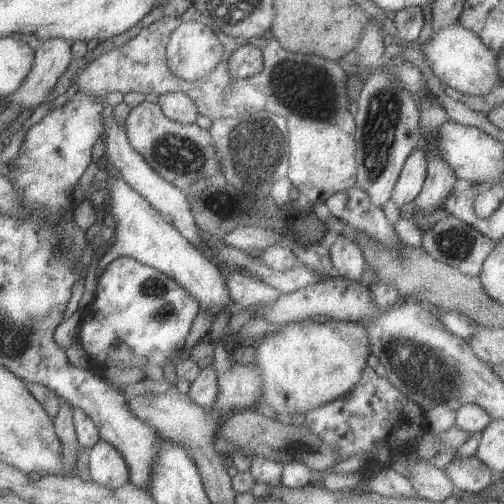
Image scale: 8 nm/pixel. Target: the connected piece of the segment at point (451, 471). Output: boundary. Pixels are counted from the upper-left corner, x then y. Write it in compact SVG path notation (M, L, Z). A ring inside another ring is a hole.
M478 456L451 460L444 469L457 489L469 493L479 493L492 486L499 477Z

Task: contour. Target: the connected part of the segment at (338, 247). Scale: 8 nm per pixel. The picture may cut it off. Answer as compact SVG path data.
M340 232L336 241L331 244L330 252L339 276L363 282L369 266L361 246L351 234Z

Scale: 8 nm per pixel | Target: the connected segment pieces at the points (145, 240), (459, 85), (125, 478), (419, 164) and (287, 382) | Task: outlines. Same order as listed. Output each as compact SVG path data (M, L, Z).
M123 177L113 178L109 191L111 203L108 211L116 221L117 238L99 259L95 271L96 286L111 262L121 256L129 256L129 258L137 258L143 264L149 264L157 270L164 271L165 274L174 278L185 287L187 292L193 294L195 300L199 300L199 306L211 314L212 322L216 320L216 315L220 310L226 306L235 305L231 292L227 288L227 278L223 276L219 266L208 259L202 250L183 238L175 225L165 222L162 212L159 212L147 198L143 198L143 195L139 194L135 188L131 188Z
M460 22L439 32L433 30L429 43L421 48L430 69L441 82L463 94L487 96L503 84L499 76L499 52L487 46L476 32L467 30Z
M103 438L90 451L89 468L91 478L111 490L123 488L130 481L127 459L116 446Z
M418 147L409 155L392 194L392 201L398 208L414 202L421 194L428 175L428 160L429 156L423 147Z
M337 319L303 320L286 324L275 334L265 336L256 347L255 366L263 378L260 402L273 406L277 414L306 415L349 396L361 384L367 357L373 353L365 322Z

